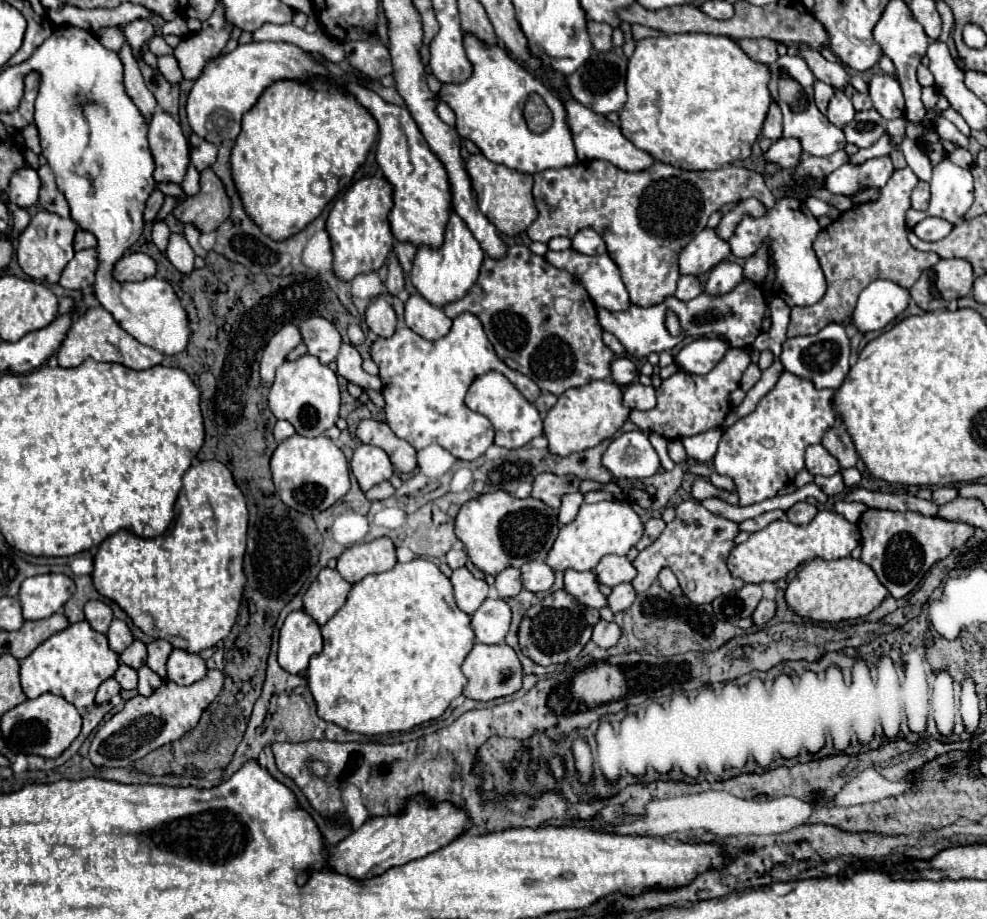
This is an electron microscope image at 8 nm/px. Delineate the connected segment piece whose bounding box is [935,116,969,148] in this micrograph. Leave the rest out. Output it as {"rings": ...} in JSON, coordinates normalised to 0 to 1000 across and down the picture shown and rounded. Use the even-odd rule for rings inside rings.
{"rings":[[[955,126],[948,129],[947,141],[949,141],[949,146],[951,146],[955,152],[964,152],[964,155],[968,155],[968,157],[974,159],[974,161],[980,161],[980,157],[982,157],[982,150],[976,148],[976,146],[970,141],[970,137]]]}

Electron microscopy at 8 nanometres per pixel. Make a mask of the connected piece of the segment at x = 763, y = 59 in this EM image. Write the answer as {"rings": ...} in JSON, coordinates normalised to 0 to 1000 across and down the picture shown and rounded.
{"rings":[[[771,41],[771,44],[747,44],[751,48],[751,52],[765,65],[765,67],[771,67],[771,70],[781,70],[789,63],[787,59],[787,48],[777,44],[777,41]]]}

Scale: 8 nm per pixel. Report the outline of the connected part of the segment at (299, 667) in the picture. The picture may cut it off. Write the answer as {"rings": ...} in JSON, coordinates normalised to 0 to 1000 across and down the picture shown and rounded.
{"rings":[[[299,664],[289,672],[283,694],[283,723],[295,733],[307,733],[313,716],[327,705],[325,681],[309,666]]]}

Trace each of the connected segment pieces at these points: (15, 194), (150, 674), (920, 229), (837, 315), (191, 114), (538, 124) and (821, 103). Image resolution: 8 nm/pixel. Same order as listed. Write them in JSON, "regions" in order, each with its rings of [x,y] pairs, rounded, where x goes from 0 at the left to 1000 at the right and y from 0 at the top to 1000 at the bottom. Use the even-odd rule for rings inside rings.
{"regions":[[[[21,183],[13,189],[9,198],[9,218],[21,226],[29,226],[37,222],[40,202],[42,198],[40,198],[37,187],[31,183]]],[[[143,725],[141,727],[141,746],[139,746],[139,751],[141,751],[141,755],[145,755],[145,757],[151,757],[157,749],[161,749],[165,744],[165,738],[161,736],[161,733],[157,733],[151,725]]],[[[937,237],[935,242],[931,242],[925,248],[925,252],[933,261],[941,261],[941,263],[947,263],[947,261],[957,259],[964,250],[966,250],[966,244],[964,242],[955,242],[955,237]]],[[[923,183],[907,185],[889,218],[866,222],[862,229],[854,231],[846,242],[842,242],[842,246],[838,246],[828,255],[824,263],[824,272],[836,296],[838,318],[824,333],[801,335],[797,368],[828,363],[832,357],[836,357],[842,350],[854,353],[858,357],[862,355],[864,337],[872,316],[880,311],[884,305],[897,303],[915,313],[923,313],[935,294],[951,285],[949,276],[927,272],[919,261],[917,231],[923,226],[921,213],[929,202],[929,198],[931,196],[923,187]]],[[[252,46],[236,57],[224,59],[210,67],[206,81],[198,87],[189,104],[189,128],[196,144],[214,157],[238,152],[244,144],[244,128],[266,98],[281,87],[311,87],[313,83],[333,83],[331,76],[315,65],[311,57],[291,46]]],[[[538,102],[532,113],[532,131],[538,144],[550,146],[558,137],[558,120],[546,102]]],[[[826,89],[826,111],[828,111],[828,118],[836,124],[838,122],[838,113],[840,113],[840,109],[844,107],[844,102],[846,102],[846,98],[840,94],[840,91],[836,91],[836,89]]]]}

